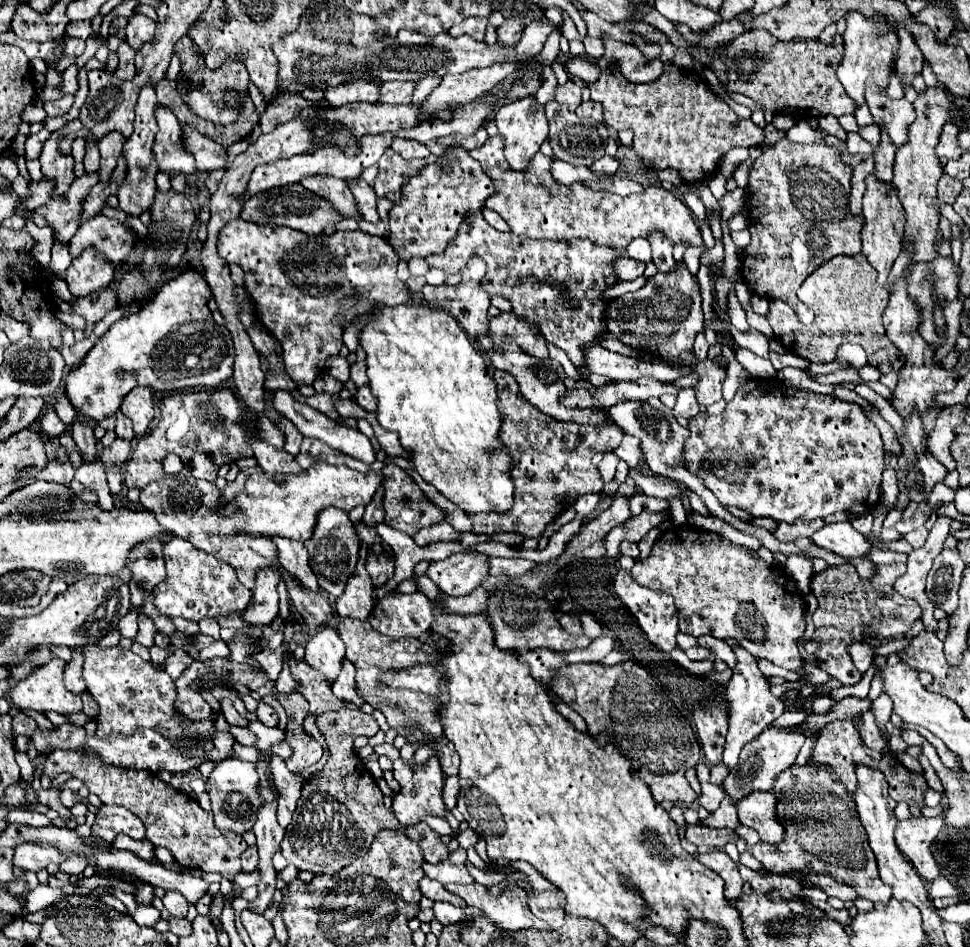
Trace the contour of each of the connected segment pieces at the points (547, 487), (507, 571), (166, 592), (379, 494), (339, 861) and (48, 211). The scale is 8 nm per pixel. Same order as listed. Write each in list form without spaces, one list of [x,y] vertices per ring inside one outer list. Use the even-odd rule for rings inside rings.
[[[489,368],[489,376],[497,382],[501,412],[505,412],[503,416],[507,418],[501,424],[501,444],[505,444],[505,448],[509,448],[509,452],[517,452],[517,464],[513,464],[515,492],[513,492],[513,508],[505,516],[497,516],[497,512],[485,512],[485,514],[477,514],[477,516],[469,516],[471,524],[473,524],[473,534],[495,536],[499,532],[515,532],[523,538],[539,538],[545,532],[547,524],[551,520],[555,520],[559,514],[563,514],[567,508],[571,508],[577,498],[581,498],[585,494],[599,494],[601,492],[601,488],[603,488],[601,474],[591,464],[591,458],[597,452],[615,450],[621,442],[623,430],[611,418],[609,418],[609,424],[605,424],[601,428],[589,428],[585,424],[573,424],[573,422],[565,424],[565,422],[553,420],[551,416],[545,416],[543,412],[539,414],[529,402],[525,402],[521,398],[513,376],[509,376],[501,370],[493,370],[493,368]]]
[[[489,558],[489,574],[491,576],[525,576],[533,570],[537,562],[523,560],[523,558]]]
[[[173,538],[163,546],[163,558],[167,566],[167,578],[155,586],[155,606],[169,618],[187,618],[199,622],[203,618],[227,616],[231,612],[243,612],[249,604],[251,592],[237,580],[237,574],[227,562],[195,548],[183,538]]]
[[[377,490],[375,496],[373,496],[373,500],[365,506],[363,520],[365,520],[369,526],[373,526],[373,524],[377,524],[377,522],[383,522],[385,512],[383,512],[383,504],[381,504],[381,500],[383,500],[383,490]]]
[[[359,710],[325,712],[319,715],[317,724],[325,734],[331,756],[321,772],[303,782],[301,796],[307,798],[307,804],[293,812],[293,820],[289,828],[285,828],[285,832],[299,832],[299,838],[285,836],[281,842],[281,854],[287,860],[299,856],[299,870],[309,870],[313,874],[337,874],[357,856],[363,856],[369,850],[373,836],[379,830],[389,828],[405,832],[411,840],[415,840],[423,850],[425,862],[437,864],[445,860],[447,846],[425,822],[413,824],[413,828],[401,828],[401,824],[397,824],[393,812],[383,806],[383,792],[379,790],[377,782],[371,780],[363,760],[357,756],[357,752],[353,752],[355,736],[375,736],[379,732],[379,724],[375,722],[373,714]]]
[[[97,172],[83,174],[73,182],[67,196],[55,196],[49,200],[49,204],[37,208],[37,214],[45,216],[49,226],[57,230],[55,238],[61,242],[69,242],[73,238],[79,228],[77,220],[81,220],[81,200],[85,200],[85,192],[89,192],[89,188],[93,188],[97,182]]]

